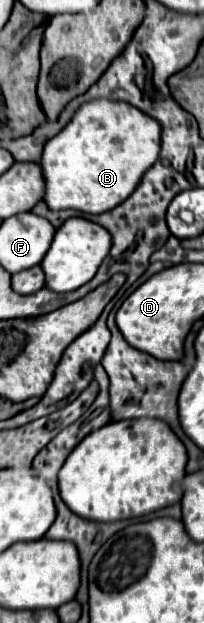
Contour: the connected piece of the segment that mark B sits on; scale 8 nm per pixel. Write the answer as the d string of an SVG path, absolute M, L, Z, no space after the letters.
M93 99L83 103L69 121L69 125L45 143L45 151L41 157L41 169L45 179L43 201L51 211L75 209L91 215L99 215L103 211L117 207L135 191L143 173L157 161L159 135L161 135L159 123L129 103L109 99Z

